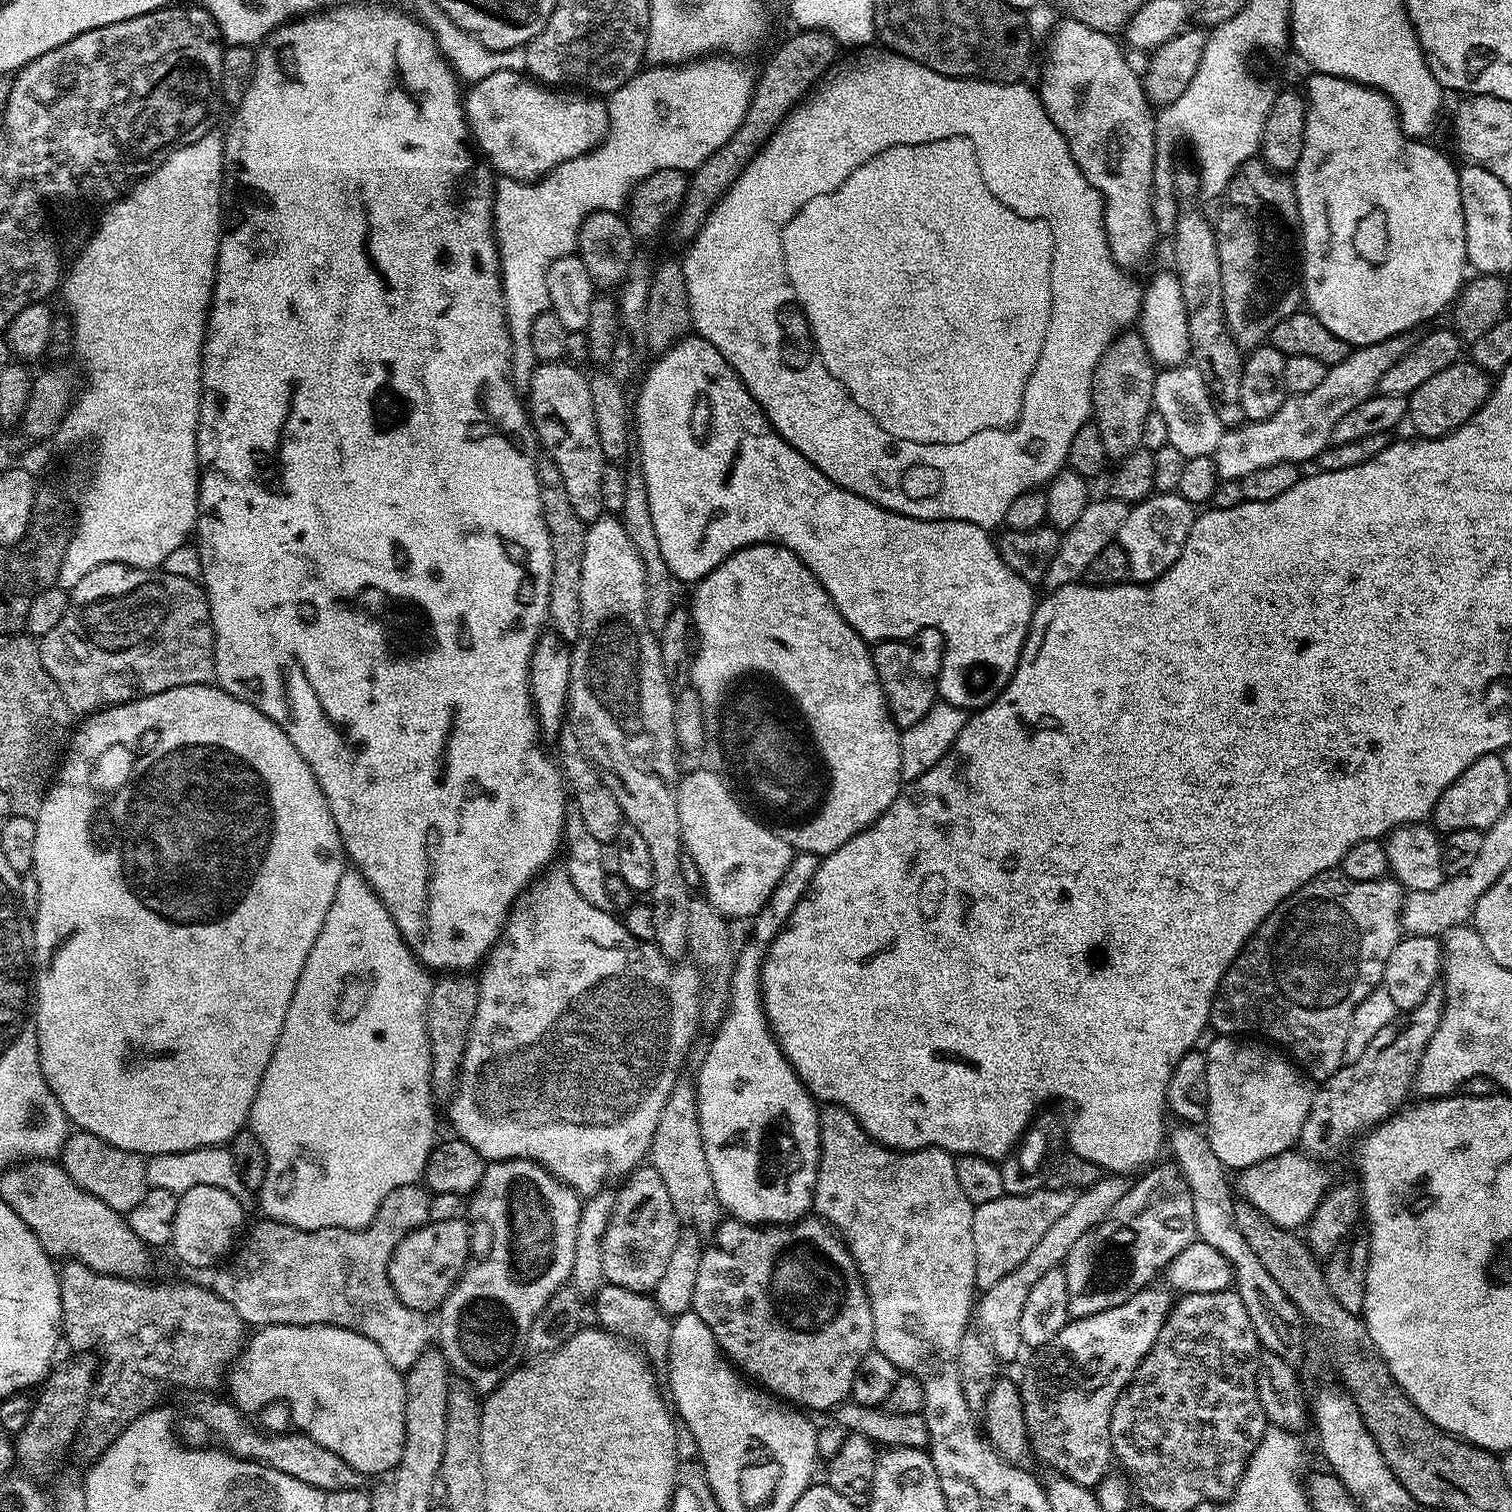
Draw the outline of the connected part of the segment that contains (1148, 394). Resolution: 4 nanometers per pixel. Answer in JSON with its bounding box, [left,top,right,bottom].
[1092,330,1157,462]

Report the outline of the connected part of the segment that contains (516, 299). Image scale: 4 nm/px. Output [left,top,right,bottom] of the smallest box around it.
[492,54,754,397]

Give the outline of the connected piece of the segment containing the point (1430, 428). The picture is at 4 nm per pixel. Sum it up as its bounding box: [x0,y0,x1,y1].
[1406,362,1494,438]

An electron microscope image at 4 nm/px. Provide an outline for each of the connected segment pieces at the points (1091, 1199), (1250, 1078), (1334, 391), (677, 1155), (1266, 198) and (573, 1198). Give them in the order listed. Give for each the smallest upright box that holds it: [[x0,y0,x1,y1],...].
[[974,1175,1130,1361],[1206,1035,1314,1170],[1214,335,1412,480],[650,1082,722,1233],[1215,159,1304,350],[438,1160,581,1394]]

